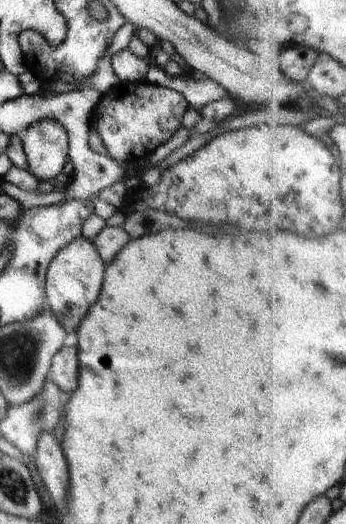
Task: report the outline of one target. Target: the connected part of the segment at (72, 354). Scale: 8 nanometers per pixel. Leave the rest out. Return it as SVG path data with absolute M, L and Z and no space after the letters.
M74 343L63 346L51 360L48 377L66 394L71 395L78 388L78 351Z

